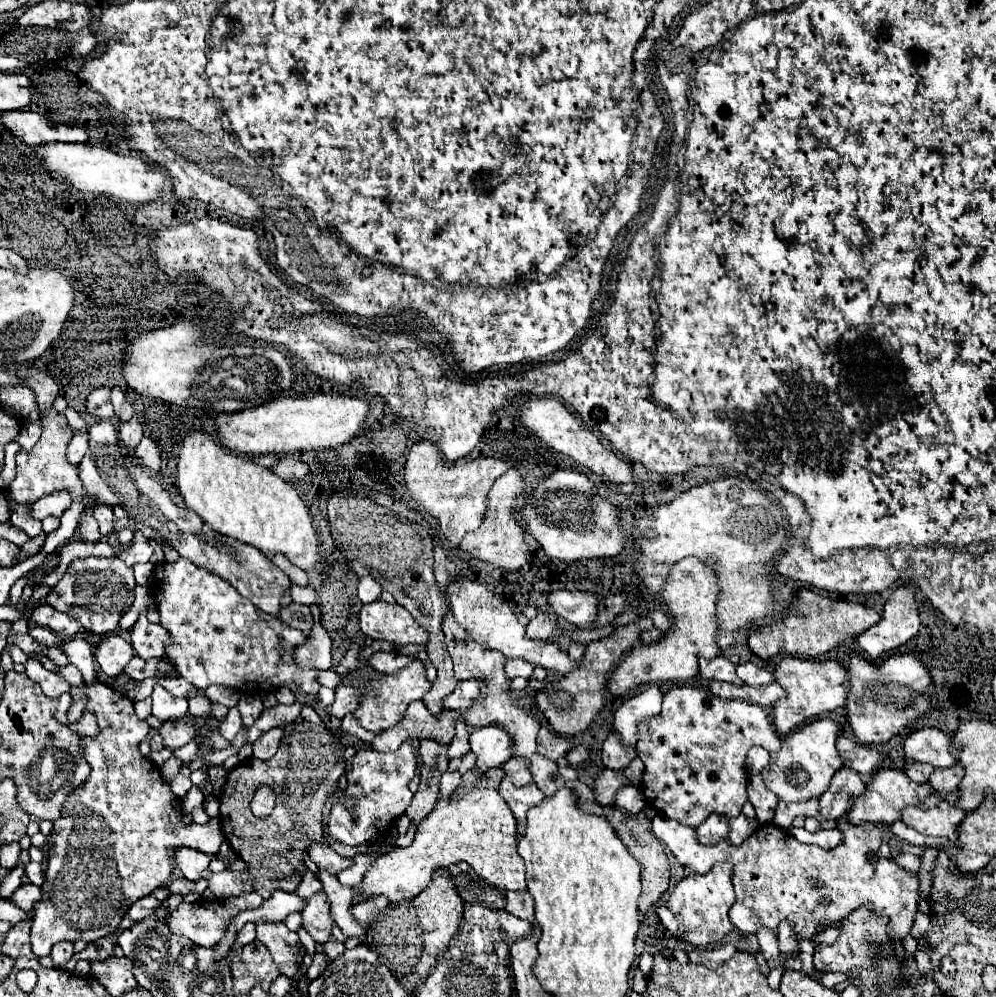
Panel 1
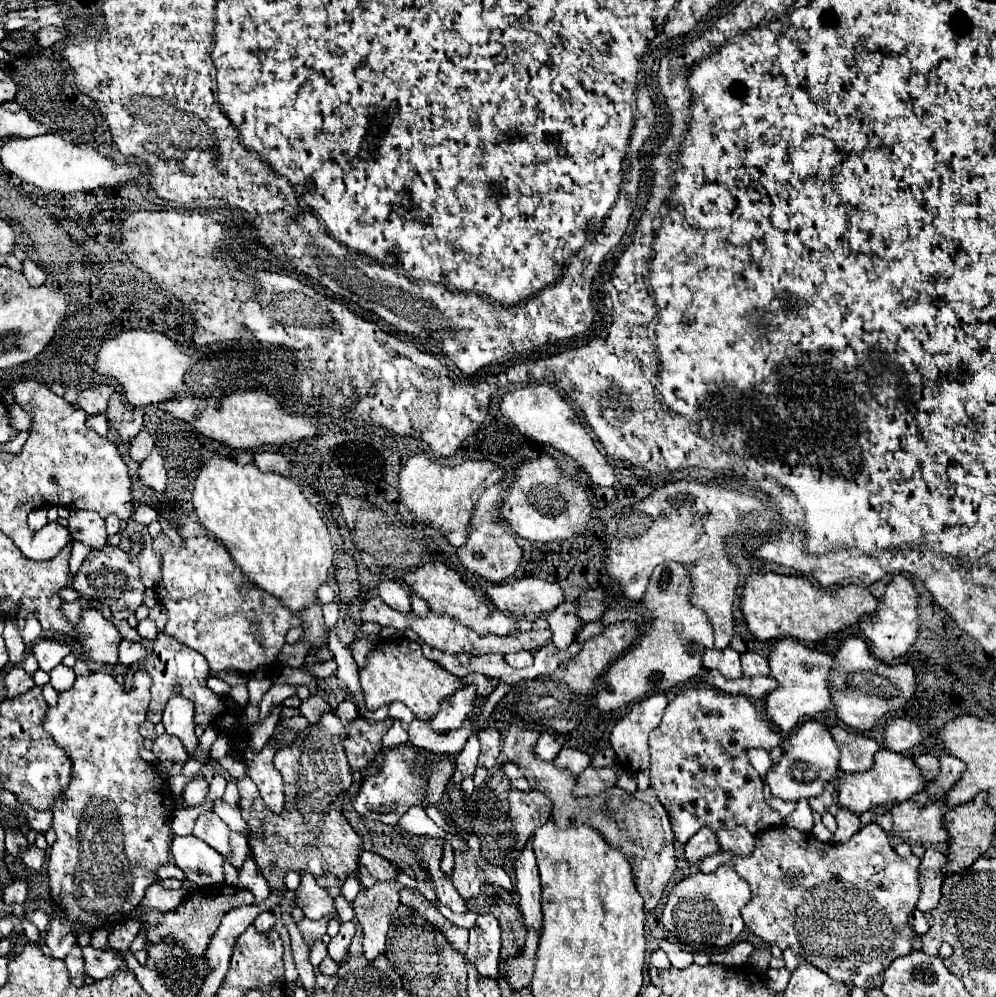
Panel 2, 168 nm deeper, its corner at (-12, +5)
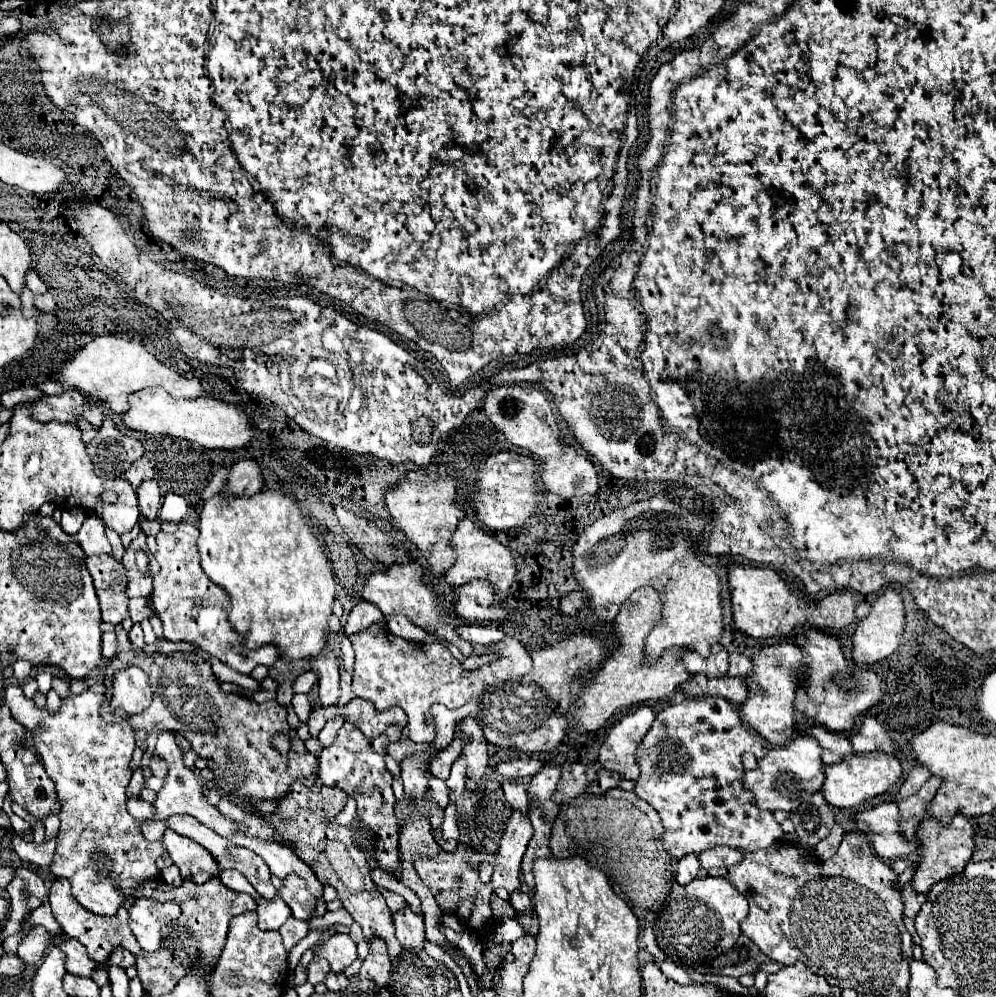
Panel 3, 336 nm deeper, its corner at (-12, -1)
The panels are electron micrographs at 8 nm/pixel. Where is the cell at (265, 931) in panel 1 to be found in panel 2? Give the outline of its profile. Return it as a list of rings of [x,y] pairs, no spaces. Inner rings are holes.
[[[303,918],[301,922],[297,922],[297,928],[301,930],[305,944],[313,946],[317,940],[323,938],[323,934],[327,930],[327,920],[309,920],[309,918]]]

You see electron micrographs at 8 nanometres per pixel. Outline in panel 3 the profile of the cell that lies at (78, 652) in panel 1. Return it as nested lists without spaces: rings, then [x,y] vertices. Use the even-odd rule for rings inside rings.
[[[41,668],[35,674],[35,680],[37,680],[37,692],[47,696],[47,692],[51,690],[51,670],[49,668]]]

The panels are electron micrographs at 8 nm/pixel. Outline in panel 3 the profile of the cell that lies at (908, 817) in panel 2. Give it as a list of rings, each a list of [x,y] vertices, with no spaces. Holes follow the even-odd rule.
[[[883,802],[875,808],[863,810],[855,814],[855,820],[869,824],[871,828],[871,844],[877,856],[881,858],[903,858],[919,848],[919,842],[905,842],[899,832],[899,810],[895,802]]]

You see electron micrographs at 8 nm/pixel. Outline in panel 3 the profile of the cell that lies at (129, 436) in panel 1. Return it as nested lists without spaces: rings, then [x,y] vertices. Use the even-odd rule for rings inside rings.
[[[147,456],[139,458],[137,462],[133,462],[133,466],[125,472],[125,480],[127,480],[135,490],[137,490],[145,480],[149,480],[149,478],[153,478],[153,468],[151,468]]]

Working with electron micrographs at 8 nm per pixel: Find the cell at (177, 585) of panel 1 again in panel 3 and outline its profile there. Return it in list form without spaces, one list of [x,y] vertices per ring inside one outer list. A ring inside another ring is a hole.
[[[181,522],[179,530],[173,534],[157,534],[155,560],[159,562],[161,570],[155,576],[151,602],[155,616],[163,624],[165,638],[171,642],[191,642],[241,674],[249,674],[259,664],[273,666],[279,658],[275,646],[261,646],[257,650],[245,650],[245,646],[241,646],[241,638],[237,638],[237,632],[231,628],[227,618],[229,596],[217,584],[209,582],[199,564],[197,534],[199,530],[187,522]]]

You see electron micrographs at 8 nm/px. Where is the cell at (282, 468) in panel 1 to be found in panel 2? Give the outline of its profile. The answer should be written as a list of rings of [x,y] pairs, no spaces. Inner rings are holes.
[[[255,452],[255,464],[261,472],[275,472],[275,474],[287,474],[291,468],[291,462],[283,454],[271,452]]]

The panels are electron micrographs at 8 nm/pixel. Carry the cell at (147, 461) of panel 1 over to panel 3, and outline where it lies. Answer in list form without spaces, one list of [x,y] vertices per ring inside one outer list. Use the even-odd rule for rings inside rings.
[[[155,480],[143,482],[137,490],[137,496],[139,496],[139,508],[141,508],[143,518],[157,520],[159,508],[161,508],[161,496],[159,496],[159,488],[157,488]]]

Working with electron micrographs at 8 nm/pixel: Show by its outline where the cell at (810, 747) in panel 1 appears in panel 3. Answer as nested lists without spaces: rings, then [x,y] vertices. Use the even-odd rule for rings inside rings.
[[[799,736],[785,746],[771,748],[757,762],[755,770],[745,770],[743,786],[749,792],[753,792],[757,808],[769,810],[769,812],[783,810],[787,814],[795,812],[801,802],[809,802],[809,798],[823,786],[821,746],[813,736]]]

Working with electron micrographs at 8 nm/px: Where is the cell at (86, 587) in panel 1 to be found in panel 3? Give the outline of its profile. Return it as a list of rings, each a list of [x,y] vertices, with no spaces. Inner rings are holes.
[[[89,556],[87,558],[89,572],[95,582],[95,590],[101,602],[101,614],[103,622],[121,624],[129,616],[127,608],[127,574],[125,566],[117,562],[113,556]]]

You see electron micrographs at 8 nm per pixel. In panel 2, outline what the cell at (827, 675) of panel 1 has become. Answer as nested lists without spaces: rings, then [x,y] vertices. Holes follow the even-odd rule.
[[[785,638],[777,642],[777,646],[769,656],[769,668],[771,668],[771,676],[779,682],[779,688],[765,698],[765,716],[769,716],[771,722],[781,732],[795,730],[795,726],[805,716],[813,718],[815,712],[819,714],[833,708],[833,700],[827,684],[831,662],[833,662],[833,656],[811,650],[793,638]]]

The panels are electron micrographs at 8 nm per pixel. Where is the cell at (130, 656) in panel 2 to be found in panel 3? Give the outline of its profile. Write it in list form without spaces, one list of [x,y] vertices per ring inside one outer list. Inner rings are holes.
[[[103,632],[103,636],[101,636],[101,654],[103,654],[107,660],[113,658],[115,646],[117,646],[115,632]]]

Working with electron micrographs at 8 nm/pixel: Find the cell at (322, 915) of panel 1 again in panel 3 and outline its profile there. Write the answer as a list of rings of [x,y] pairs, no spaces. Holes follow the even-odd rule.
[[[297,874],[285,876],[277,894],[287,902],[287,906],[291,906],[293,918],[297,918],[297,920],[307,920],[317,904],[317,902],[313,902],[313,898],[309,898],[303,878],[299,878]]]

